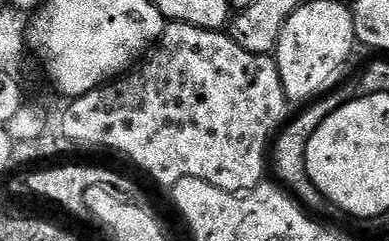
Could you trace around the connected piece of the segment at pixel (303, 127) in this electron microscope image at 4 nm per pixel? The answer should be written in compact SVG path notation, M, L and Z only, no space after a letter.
M336 88L334 91L320 96L318 99L310 102L306 107L300 108L303 110L295 118L292 116L280 128L273 141L273 173L275 169L276 175L279 176L280 182L278 181L278 184L304 210L310 211L312 214L322 211L323 205L325 206L325 198L323 192L313 183L313 179L309 179L307 148L309 147L309 139L313 139L313 131L317 131L317 127L321 127L321 123L325 123L325 119L329 119L329 115L333 115L333 111L337 111L342 105L352 101L353 93L350 93L347 89L338 89Z

